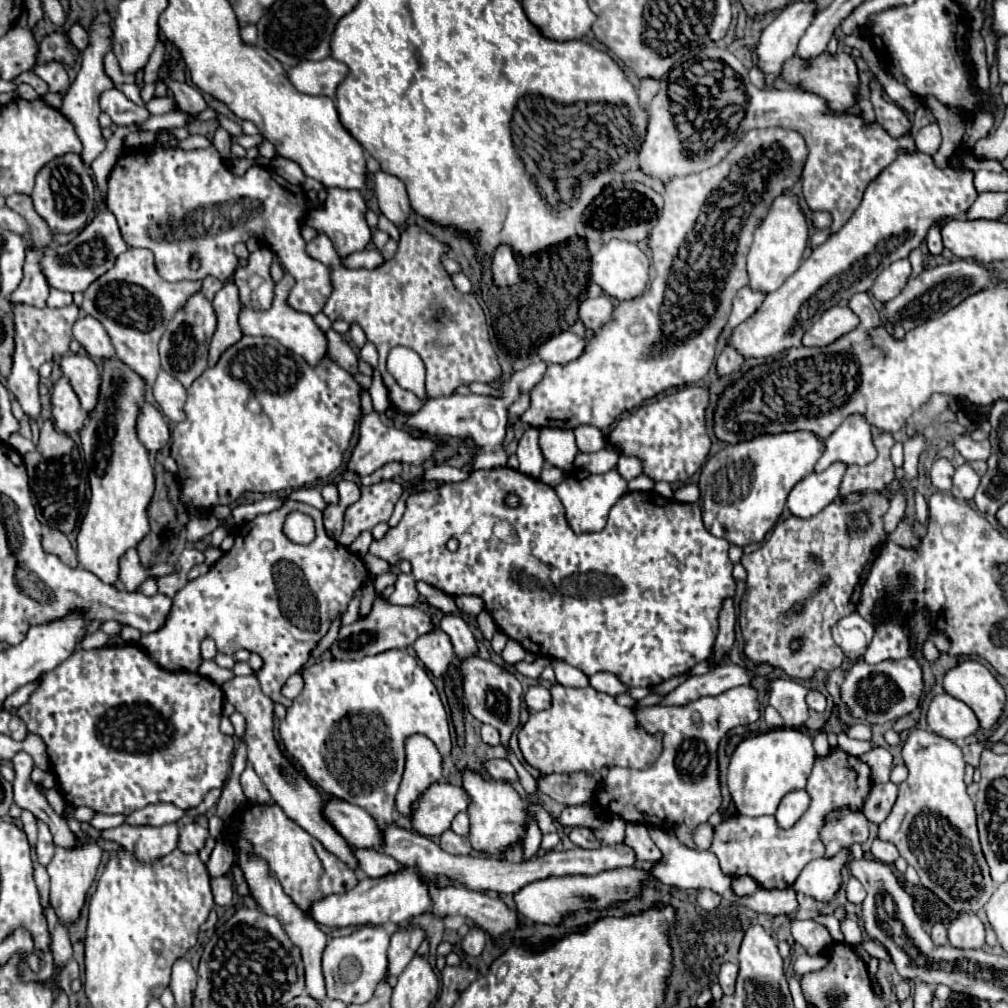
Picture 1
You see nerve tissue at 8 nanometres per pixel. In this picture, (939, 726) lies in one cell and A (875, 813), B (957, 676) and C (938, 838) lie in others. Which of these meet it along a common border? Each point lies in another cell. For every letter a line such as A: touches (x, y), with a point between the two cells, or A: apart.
A: apart
B: touches (968, 707)
C: touches (944, 737)

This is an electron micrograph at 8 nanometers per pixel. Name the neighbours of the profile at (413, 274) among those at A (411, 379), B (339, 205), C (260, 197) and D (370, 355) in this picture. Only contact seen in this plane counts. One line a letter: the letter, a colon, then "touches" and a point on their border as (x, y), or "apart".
A: touches (396, 380)
B: touches (331, 242)
C: touches (324, 265)
D: touches (376, 349)

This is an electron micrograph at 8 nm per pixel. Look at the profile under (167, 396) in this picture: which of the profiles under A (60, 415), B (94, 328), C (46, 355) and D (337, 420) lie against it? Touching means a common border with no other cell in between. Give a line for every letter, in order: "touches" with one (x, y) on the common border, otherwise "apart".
A: apart
B: apart
C: apart
D: touches (183, 409)

